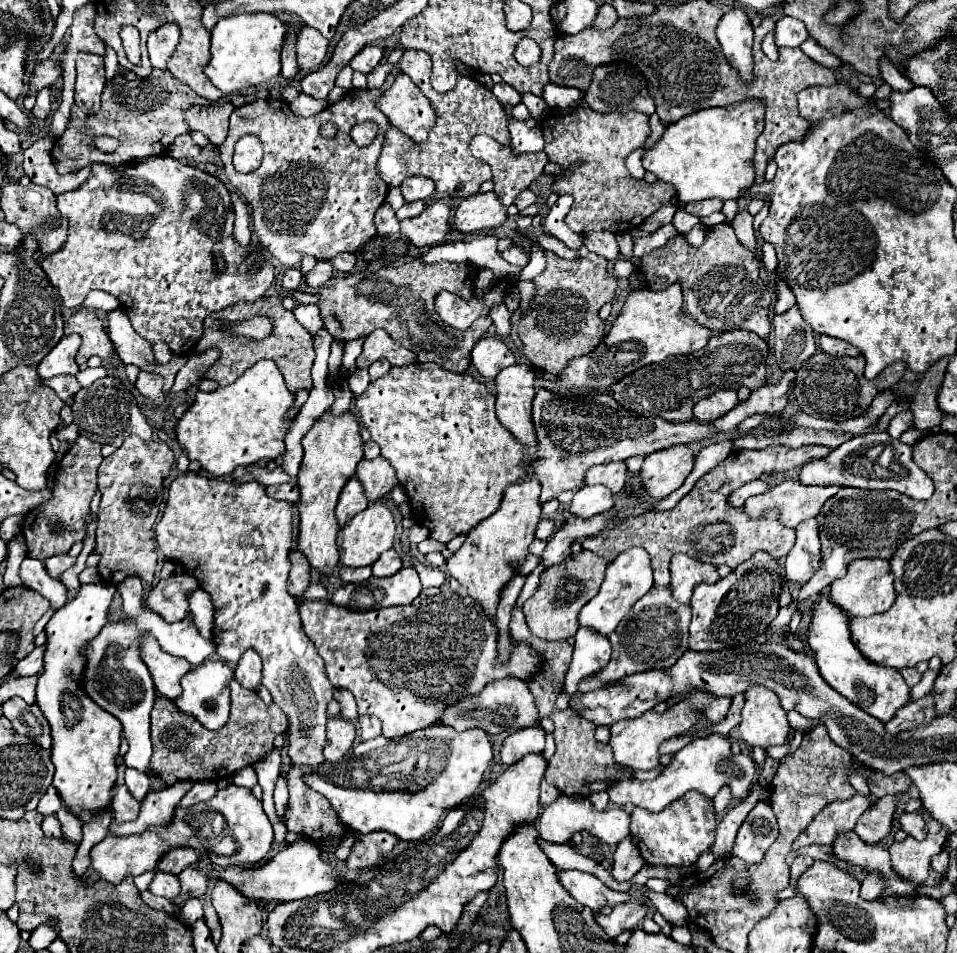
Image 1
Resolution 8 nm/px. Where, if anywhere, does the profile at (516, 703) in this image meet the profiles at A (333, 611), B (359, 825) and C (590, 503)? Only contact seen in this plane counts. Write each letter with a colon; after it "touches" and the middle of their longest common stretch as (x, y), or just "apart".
A: touches (479, 692)
B: touches (465, 729)
C: apart

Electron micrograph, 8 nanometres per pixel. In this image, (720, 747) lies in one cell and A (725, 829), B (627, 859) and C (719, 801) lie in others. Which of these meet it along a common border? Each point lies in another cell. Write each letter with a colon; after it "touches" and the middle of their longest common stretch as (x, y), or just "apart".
A: touches (750, 792)
B: apart
C: touches (722, 788)

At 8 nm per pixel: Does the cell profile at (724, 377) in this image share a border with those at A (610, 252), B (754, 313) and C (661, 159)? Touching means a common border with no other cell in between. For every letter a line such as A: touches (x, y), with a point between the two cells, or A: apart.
A: apart
B: touches (743, 329)
C: apart

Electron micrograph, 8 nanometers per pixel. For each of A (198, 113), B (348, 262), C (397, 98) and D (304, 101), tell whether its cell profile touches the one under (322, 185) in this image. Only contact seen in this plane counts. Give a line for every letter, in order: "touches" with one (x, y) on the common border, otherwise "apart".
A: touches (228, 128)
B: touches (341, 253)
C: touches (380, 96)
D: touches (305, 116)

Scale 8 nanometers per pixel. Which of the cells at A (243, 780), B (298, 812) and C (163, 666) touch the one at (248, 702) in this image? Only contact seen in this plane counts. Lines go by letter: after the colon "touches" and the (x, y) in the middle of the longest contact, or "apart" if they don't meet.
A: touches (241, 769)
B: touches (284, 713)
C: touches (166, 697)

